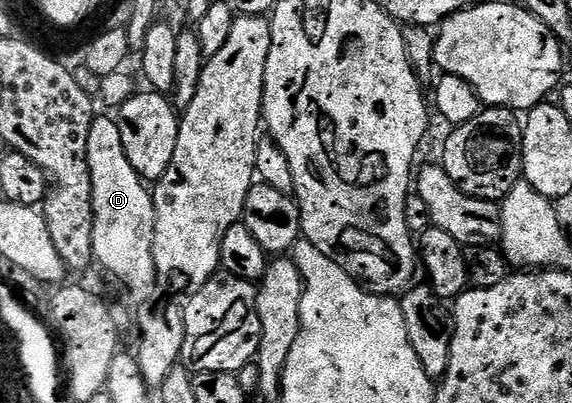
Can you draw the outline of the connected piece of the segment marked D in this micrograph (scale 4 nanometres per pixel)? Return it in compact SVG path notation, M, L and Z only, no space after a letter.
M101 115L94 116L93 122L91 123L91 132L87 135L87 163L89 164L89 174L91 175L91 183L93 184L93 256L95 258L96 264L102 265L119 284L125 289L130 289L133 293L145 293L141 295L149 295L154 292L157 283L157 268L155 267L155 255L153 254L153 244L155 243L155 207L153 206L153 195L150 186L138 175L135 171L135 167L131 167L131 159L127 159L127 151L123 151L123 138L119 135L119 127L117 126L116 120L112 116L101 117Z

